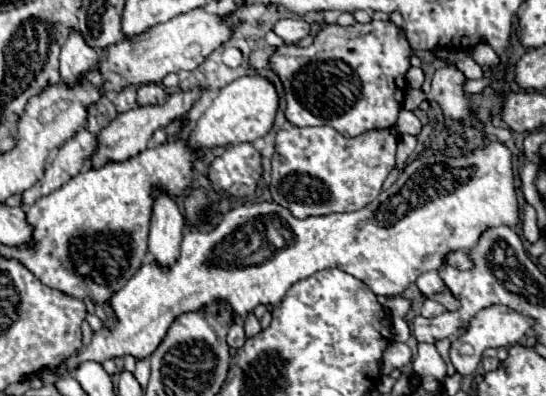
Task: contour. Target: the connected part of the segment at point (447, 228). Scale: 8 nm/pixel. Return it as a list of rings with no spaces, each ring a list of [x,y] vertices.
[[[485,142],[483,146],[461,156],[449,156],[441,152],[419,156],[403,168],[403,174],[391,188],[383,190],[363,210],[349,214],[309,216],[299,220],[277,202],[243,204],[227,212],[223,216],[223,222],[215,226],[215,230],[187,232],[181,242],[181,254],[171,268],[143,264],[139,272],[111,298],[111,308],[117,316],[117,324],[113,326],[113,330],[101,328],[99,332],[95,332],[87,350],[79,356],[67,358],[61,366],[55,368],[55,372],[69,374],[85,360],[103,362],[107,358],[125,354],[131,354],[135,358],[151,356],[169,330],[171,322],[179,314],[199,310],[201,306],[211,304],[219,298],[227,300],[233,306],[235,320],[245,320],[247,312],[251,312],[257,304],[277,306],[295,282],[309,278],[311,274],[325,268],[337,266],[339,270],[365,282],[377,296],[397,296],[411,282],[415,282],[419,274],[439,270],[445,264],[447,252],[471,250],[481,238],[483,230],[503,224],[515,228],[519,224],[519,208],[513,184],[513,154],[501,142]]]

